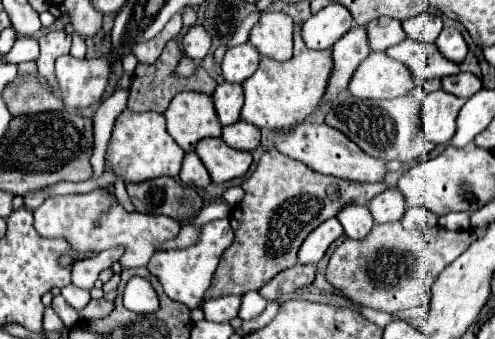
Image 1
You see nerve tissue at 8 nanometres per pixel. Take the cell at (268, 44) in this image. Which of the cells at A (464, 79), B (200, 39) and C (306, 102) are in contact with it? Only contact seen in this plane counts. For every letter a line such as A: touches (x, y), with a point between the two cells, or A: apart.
A: apart
B: apart
C: touches (292, 53)

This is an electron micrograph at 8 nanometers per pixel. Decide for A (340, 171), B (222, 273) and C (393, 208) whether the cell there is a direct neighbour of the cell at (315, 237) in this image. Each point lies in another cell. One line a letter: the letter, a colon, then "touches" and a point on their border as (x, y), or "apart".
A: apart
B: touches (308, 234)
C: apart

